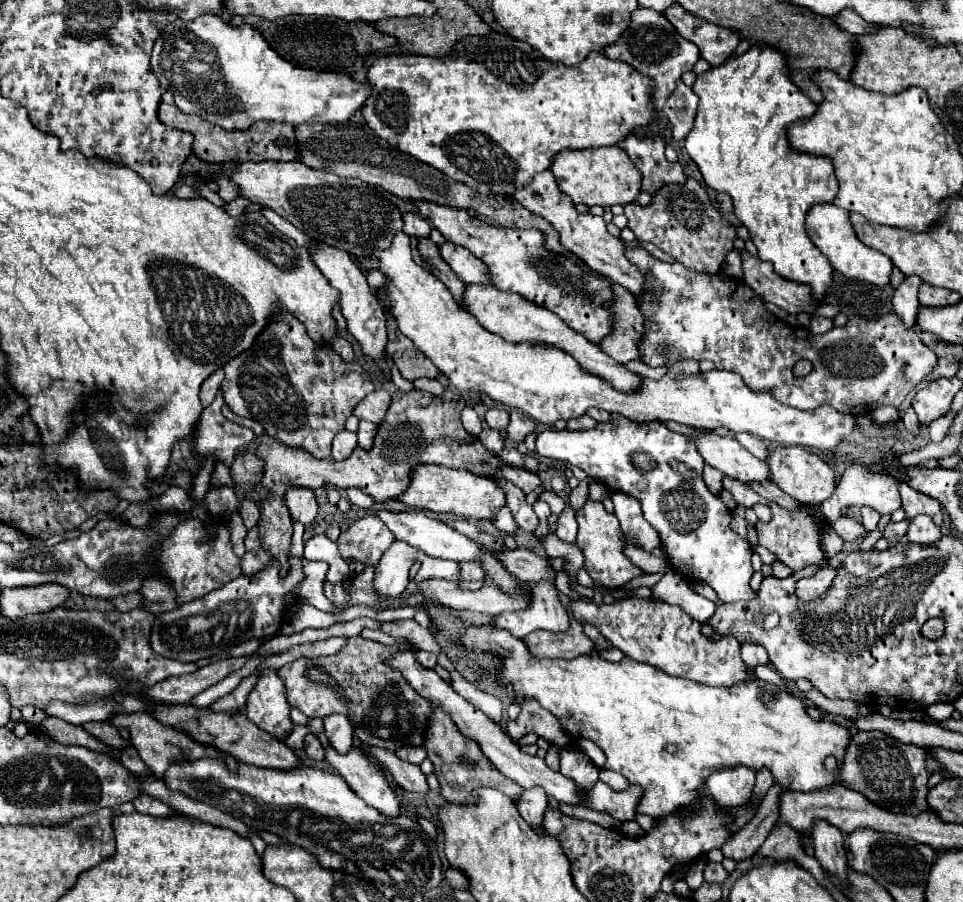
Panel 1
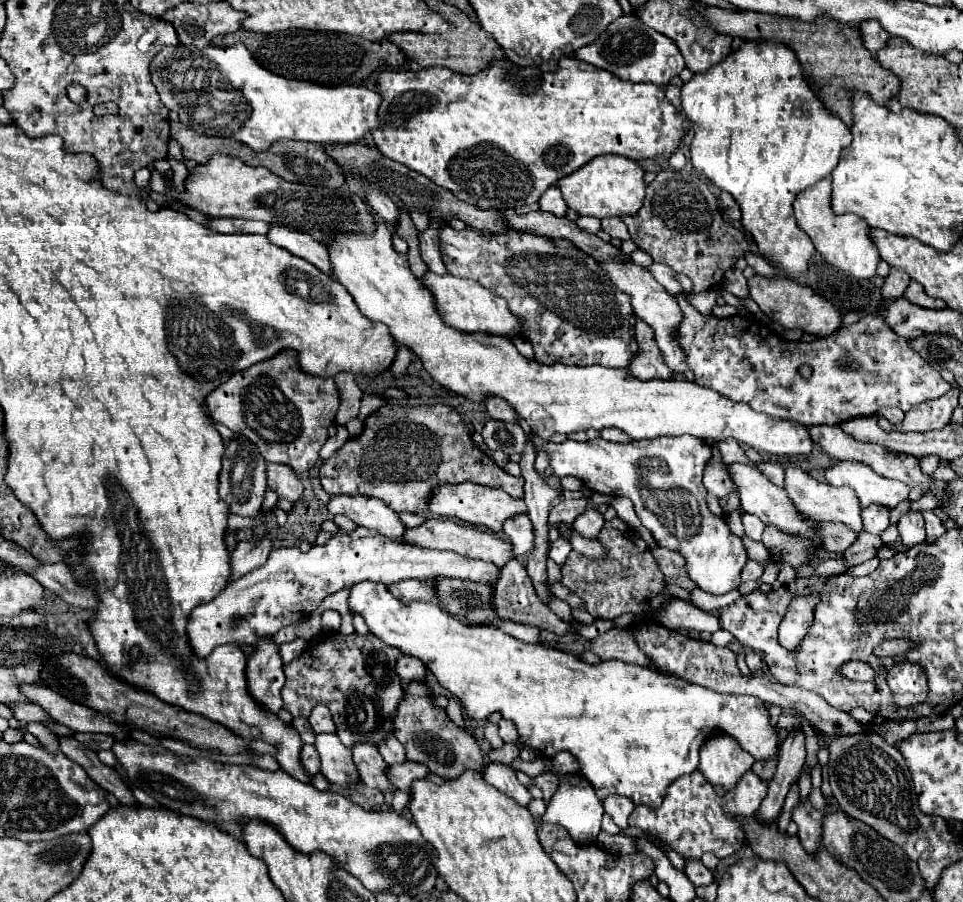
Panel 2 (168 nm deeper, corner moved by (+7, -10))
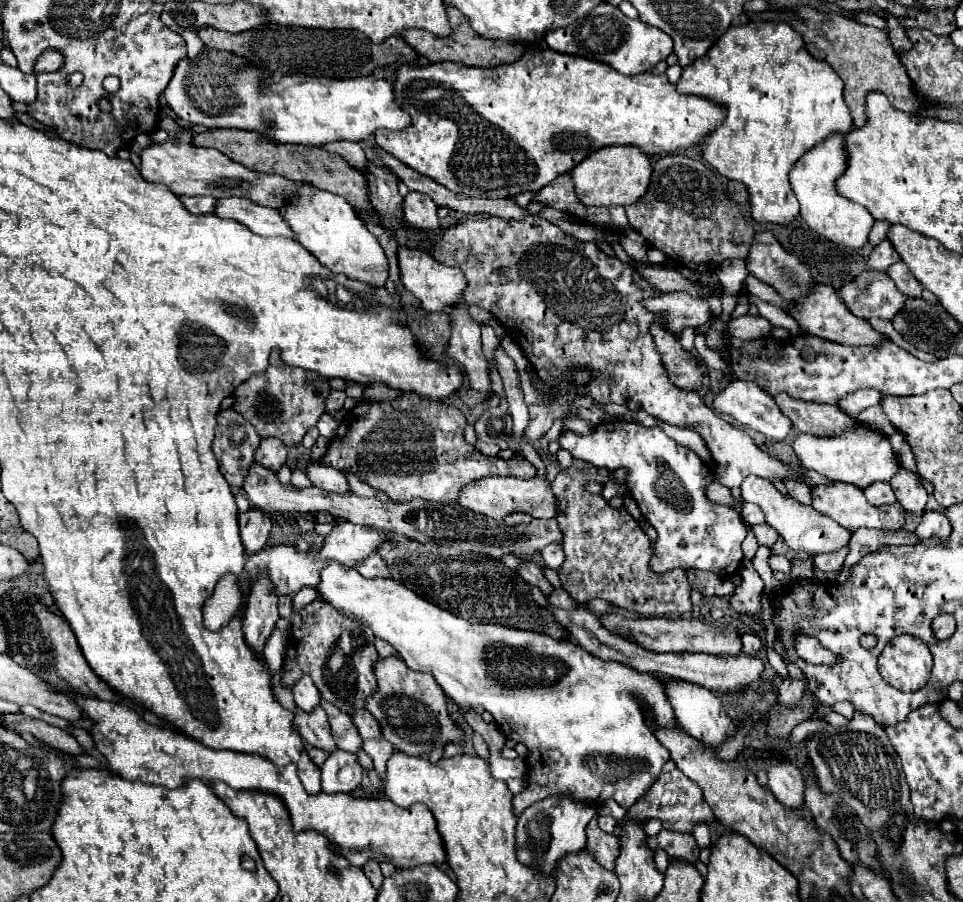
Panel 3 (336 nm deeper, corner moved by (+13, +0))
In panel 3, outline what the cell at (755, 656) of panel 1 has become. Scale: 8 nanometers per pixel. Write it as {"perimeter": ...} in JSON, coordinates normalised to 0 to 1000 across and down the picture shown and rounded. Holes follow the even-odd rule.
{"perimeter":[[[773,702],[771,704],[771,722],[775,724],[775,726],[787,726],[789,724],[789,720],[791,720],[791,711],[789,711],[789,706],[787,704],[783,704],[783,702]]]}

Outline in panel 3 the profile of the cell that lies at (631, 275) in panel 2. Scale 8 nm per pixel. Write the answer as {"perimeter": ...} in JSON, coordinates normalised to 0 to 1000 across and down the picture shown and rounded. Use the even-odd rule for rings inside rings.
{"perimeter":[[[687,325],[685,329],[671,331],[669,340],[675,345],[692,345],[692,365],[704,374],[710,363],[721,365],[733,360],[741,351],[735,336],[729,331],[719,331],[719,327],[710,325]]]}

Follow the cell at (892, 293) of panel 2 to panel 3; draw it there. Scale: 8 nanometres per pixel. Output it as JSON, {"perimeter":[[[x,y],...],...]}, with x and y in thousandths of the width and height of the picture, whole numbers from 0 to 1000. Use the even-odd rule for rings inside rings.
{"perimeter":[[[918,265],[918,267],[916,267],[914,272],[910,272],[908,278],[903,280],[901,296],[910,298],[910,300],[920,300],[920,298],[922,298],[926,292],[930,292],[930,289],[935,289],[933,278],[928,276],[928,272],[926,272],[922,265]]]}

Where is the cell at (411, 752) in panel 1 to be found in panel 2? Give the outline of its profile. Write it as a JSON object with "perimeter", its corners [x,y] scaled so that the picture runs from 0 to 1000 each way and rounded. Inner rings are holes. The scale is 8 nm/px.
{"perimeter":[[[401,817],[401,822],[397,822],[397,826],[393,826],[393,833],[403,848],[411,848],[411,846],[422,844],[420,828],[415,826],[415,822],[411,817]]]}

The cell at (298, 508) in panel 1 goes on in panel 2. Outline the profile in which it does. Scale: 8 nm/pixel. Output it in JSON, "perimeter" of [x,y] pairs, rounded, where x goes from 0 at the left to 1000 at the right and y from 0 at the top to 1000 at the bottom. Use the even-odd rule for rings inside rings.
{"perimeter":[[[278,513],[276,527],[278,527],[278,542],[289,547],[291,553],[299,553],[303,558],[314,555],[316,540],[299,516]]]}

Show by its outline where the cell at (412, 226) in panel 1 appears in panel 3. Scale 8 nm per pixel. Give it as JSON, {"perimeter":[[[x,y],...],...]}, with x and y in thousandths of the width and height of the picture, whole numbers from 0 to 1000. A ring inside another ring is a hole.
{"perimeter":[[[339,159],[339,161],[332,161],[332,163],[341,170],[353,172],[357,178],[361,178],[363,183],[370,183],[374,190],[378,190],[380,172],[378,172],[378,165],[376,165],[374,159]]]}

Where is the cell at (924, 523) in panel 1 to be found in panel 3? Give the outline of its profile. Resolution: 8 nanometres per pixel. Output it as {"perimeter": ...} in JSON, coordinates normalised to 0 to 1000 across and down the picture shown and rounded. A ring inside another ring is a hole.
{"perimeter":[[[933,518],[930,527],[924,533],[928,549],[933,558],[943,567],[943,569],[957,569],[964,555],[964,547],[957,540],[957,529],[951,522],[945,522],[941,518]]]}

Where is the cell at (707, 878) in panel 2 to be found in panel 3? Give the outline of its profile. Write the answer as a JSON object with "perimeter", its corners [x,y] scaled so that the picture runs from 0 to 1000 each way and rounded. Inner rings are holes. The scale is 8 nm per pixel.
{"perimeter":[[[687,919],[681,928],[675,928],[673,937],[679,943],[690,941],[696,950],[704,950],[719,957],[725,952],[725,946],[727,946],[727,939],[723,937],[719,924],[704,924],[694,919]]]}

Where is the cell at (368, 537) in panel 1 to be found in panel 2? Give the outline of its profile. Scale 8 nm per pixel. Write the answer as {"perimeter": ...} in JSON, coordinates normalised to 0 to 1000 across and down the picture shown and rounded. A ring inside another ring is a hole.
{"perimeter":[[[370,584],[366,591],[351,591],[347,593],[341,604],[330,606],[326,604],[320,613],[314,613],[309,606],[305,609],[285,609],[276,622],[276,626],[255,635],[255,640],[249,640],[245,644],[239,644],[233,655],[228,655],[218,669],[206,671],[193,693],[193,702],[197,708],[197,717],[204,724],[204,728],[216,728],[226,715],[243,713],[245,715],[266,715],[270,708],[278,704],[287,704],[293,695],[301,691],[309,691],[318,686],[334,666],[336,662],[353,655],[353,653],[363,653],[366,649],[374,644],[397,644],[401,649],[413,646],[420,642],[453,642],[453,640],[469,640],[469,642],[486,642],[494,646],[515,646],[519,642],[519,629],[515,629],[509,622],[492,622],[484,620],[480,615],[467,613],[467,611],[451,611],[451,609],[440,609],[440,606],[430,606],[430,604],[409,604],[409,600],[401,600],[401,595],[388,591],[388,586],[376,586]]]}

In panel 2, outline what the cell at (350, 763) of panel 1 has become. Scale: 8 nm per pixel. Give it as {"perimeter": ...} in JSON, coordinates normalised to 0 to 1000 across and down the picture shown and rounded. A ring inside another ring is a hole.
{"perimeter":[[[328,815],[326,828],[334,841],[334,859],[343,868],[353,873],[366,873],[374,866],[372,853],[366,844],[366,833],[351,822],[351,815]]]}

